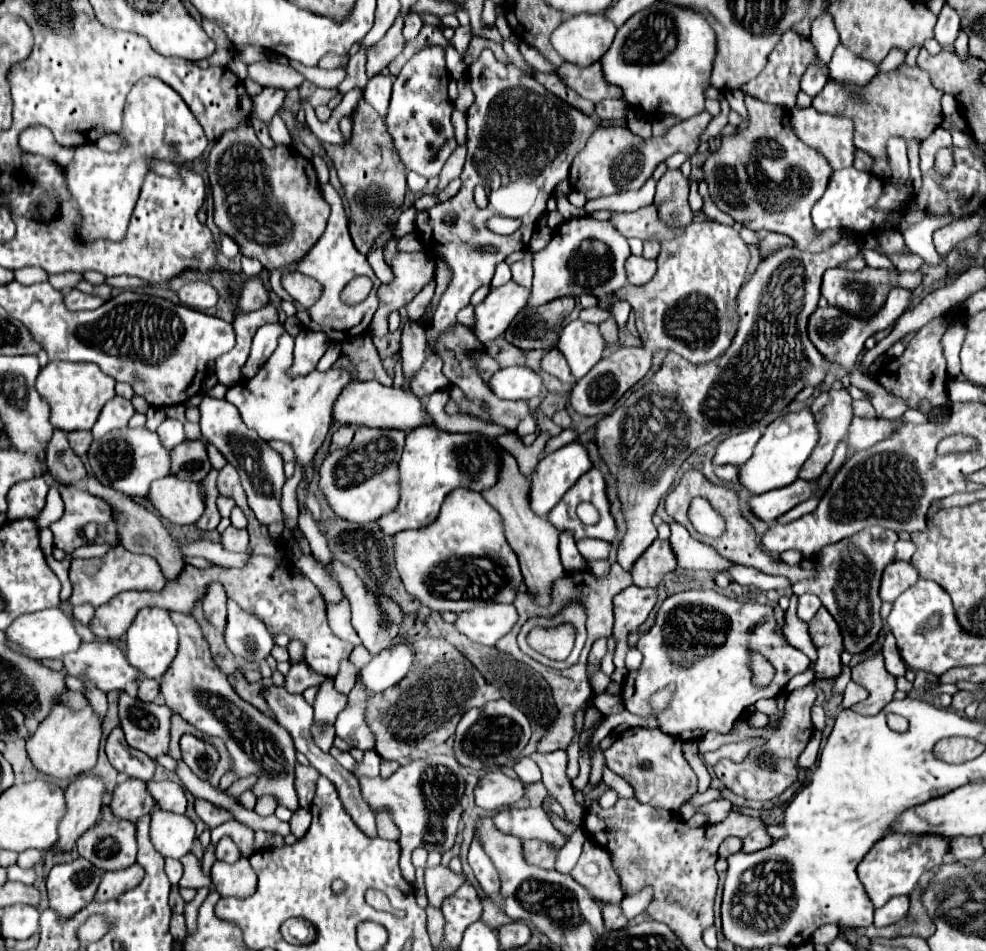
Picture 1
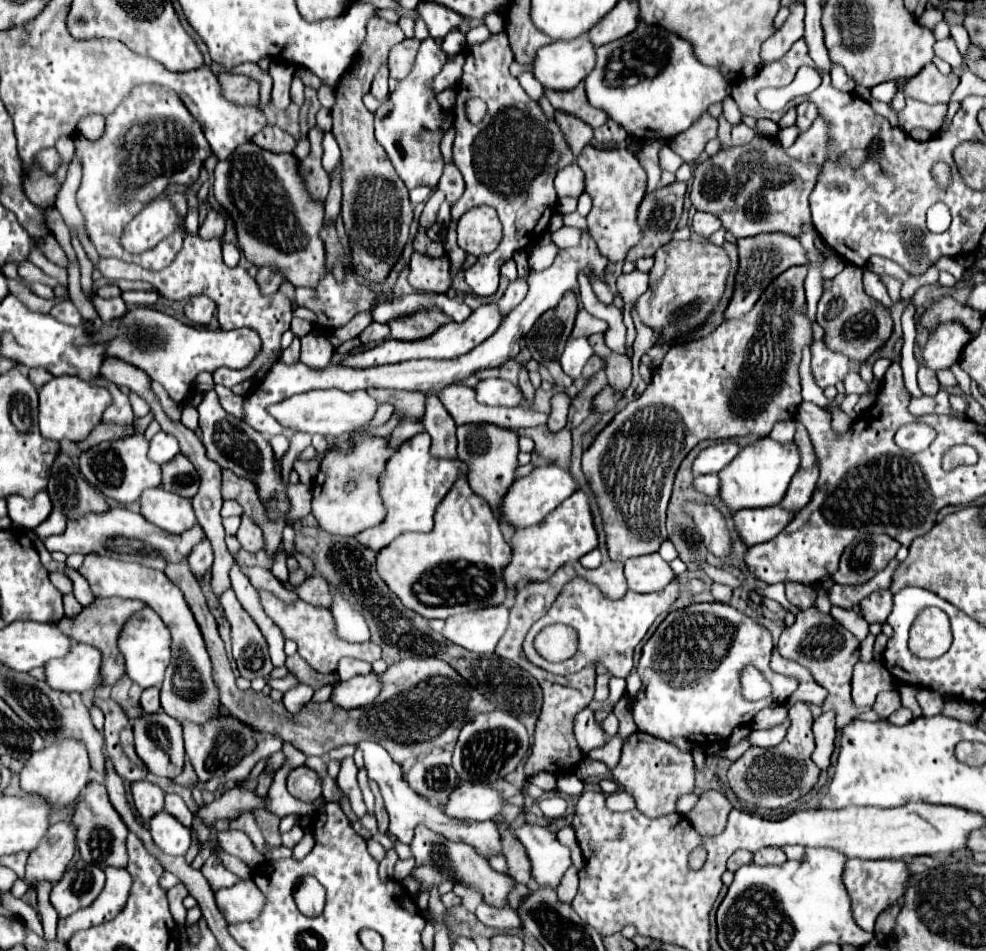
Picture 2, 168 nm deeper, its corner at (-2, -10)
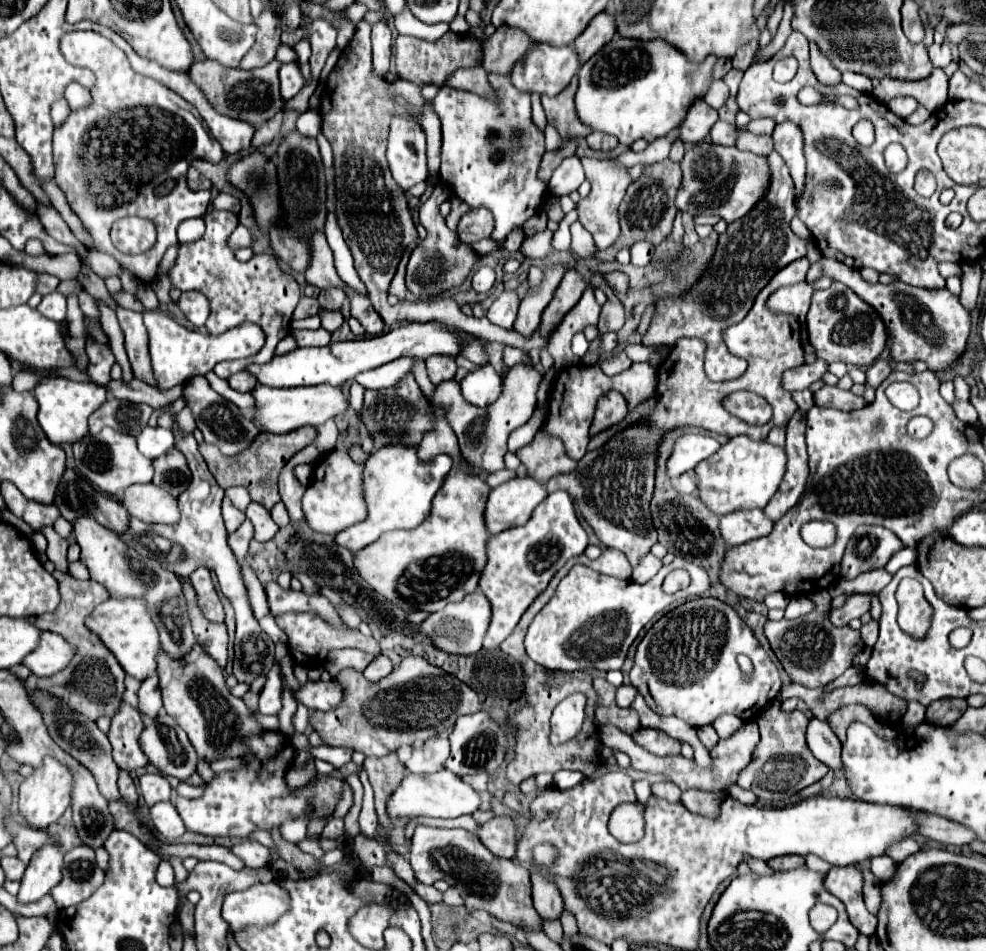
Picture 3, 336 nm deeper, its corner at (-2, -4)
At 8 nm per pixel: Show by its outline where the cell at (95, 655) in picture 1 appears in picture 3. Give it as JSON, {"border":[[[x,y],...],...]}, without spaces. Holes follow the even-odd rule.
{"border":[[[42,631],[38,647],[22,659],[22,665],[26,665],[36,677],[50,677],[62,671],[72,661],[72,657],[74,647],[70,647],[68,641],[56,633]]]}

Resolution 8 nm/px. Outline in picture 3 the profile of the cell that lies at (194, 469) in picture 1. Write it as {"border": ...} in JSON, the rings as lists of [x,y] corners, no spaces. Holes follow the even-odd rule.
{"border":[[[176,447],[166,451],[162,457],[154,459],[152,465],[154,465],[152,483],[162,487],[162,489],[166,489],[174,497],[178,497],[190,485],[188,463],[186,463],[184,455]]]}

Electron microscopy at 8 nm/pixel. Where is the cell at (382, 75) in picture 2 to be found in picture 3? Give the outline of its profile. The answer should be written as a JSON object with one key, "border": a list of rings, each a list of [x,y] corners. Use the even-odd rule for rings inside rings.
{"border":[[[384,21],[372,25],[372,53],[374,53],[376,73],[386,75],[392,55],[392,31]]]}

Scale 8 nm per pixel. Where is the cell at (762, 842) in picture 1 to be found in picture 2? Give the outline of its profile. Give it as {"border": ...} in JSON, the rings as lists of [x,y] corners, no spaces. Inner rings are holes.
{"border":[[[764,847],[764,849],[758,849],[754,853],[756,865],[778,865],[778,863],[784,863],[784,861],[786,861],[786,855],[778,847]]]}

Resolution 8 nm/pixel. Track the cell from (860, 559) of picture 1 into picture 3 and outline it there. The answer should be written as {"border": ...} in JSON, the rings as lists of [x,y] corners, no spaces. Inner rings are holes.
{"border":[[[860,525],[848,541],[842,559],[842,577],[854,579],[862,571],[884,567],[890,557],[902,547],[902,541],[898,541],[898,537],[890,529]]]}

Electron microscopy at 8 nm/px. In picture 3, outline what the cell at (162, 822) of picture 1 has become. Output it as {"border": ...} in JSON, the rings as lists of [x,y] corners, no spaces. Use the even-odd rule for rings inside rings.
{"border":[[[158,803],[150,809],[150,819],[154,823],[154,829],[156,829],[156,835],[166,841],[166,843],[172,843],[176,839],[180,839],[186,831],[182,819],[178,817],[178,811],[172,803]]]}

